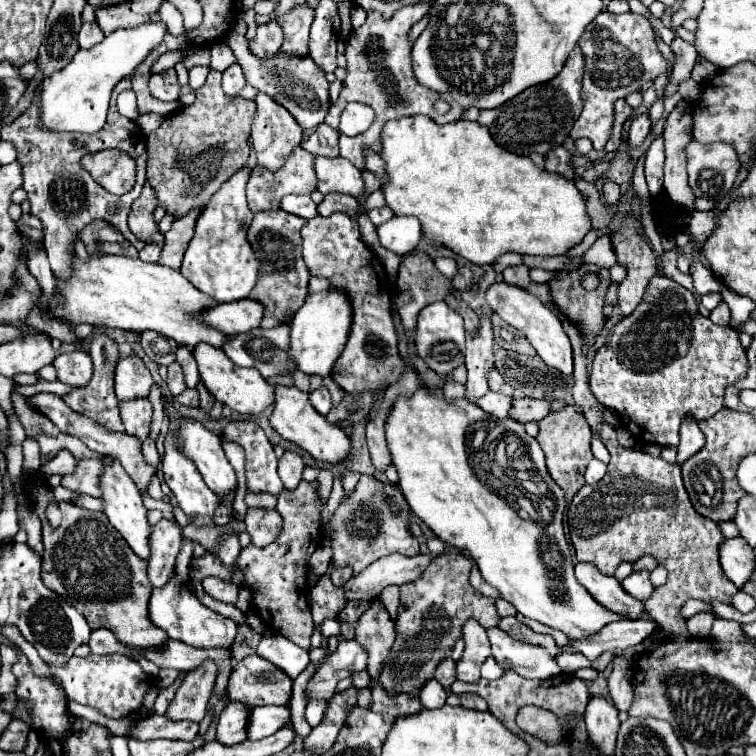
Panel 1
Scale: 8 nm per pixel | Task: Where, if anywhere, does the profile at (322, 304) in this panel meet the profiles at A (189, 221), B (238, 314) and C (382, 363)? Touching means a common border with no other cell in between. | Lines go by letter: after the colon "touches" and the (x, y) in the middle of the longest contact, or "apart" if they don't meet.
A: apart
B: apart
C: touches (351, 323)

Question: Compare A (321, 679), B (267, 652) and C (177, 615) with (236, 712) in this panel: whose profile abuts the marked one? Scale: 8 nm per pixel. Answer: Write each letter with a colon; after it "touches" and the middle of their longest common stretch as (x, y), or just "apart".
A: apart
B: apart
C: apart

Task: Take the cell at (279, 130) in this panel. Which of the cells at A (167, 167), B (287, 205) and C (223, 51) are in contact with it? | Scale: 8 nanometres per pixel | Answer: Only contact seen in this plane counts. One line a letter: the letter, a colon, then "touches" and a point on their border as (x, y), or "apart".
A: touches (251, 122)
B: apart
C: apart

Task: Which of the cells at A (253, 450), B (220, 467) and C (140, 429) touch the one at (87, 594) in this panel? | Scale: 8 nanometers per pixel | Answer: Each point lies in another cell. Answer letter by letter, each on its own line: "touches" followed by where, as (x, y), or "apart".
A: apart
B: apart
C: apart

